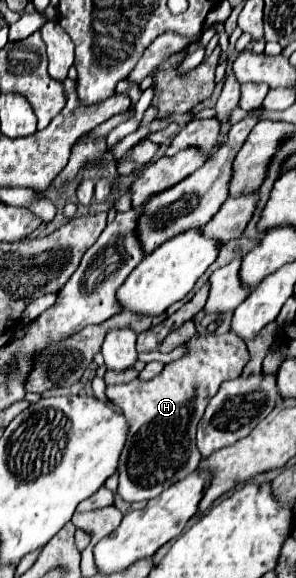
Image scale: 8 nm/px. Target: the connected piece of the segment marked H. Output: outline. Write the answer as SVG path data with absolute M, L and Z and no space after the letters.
M197 333L187 345L189 353L183 359L165 365L157 377L107 387L107 397L115 401L129 419L129 435L119 459L117 489L129 503L153 499L197 469L201 455L195 445L195 427L219 385L227 379L237 379L249 359L245 343L233 333Z

